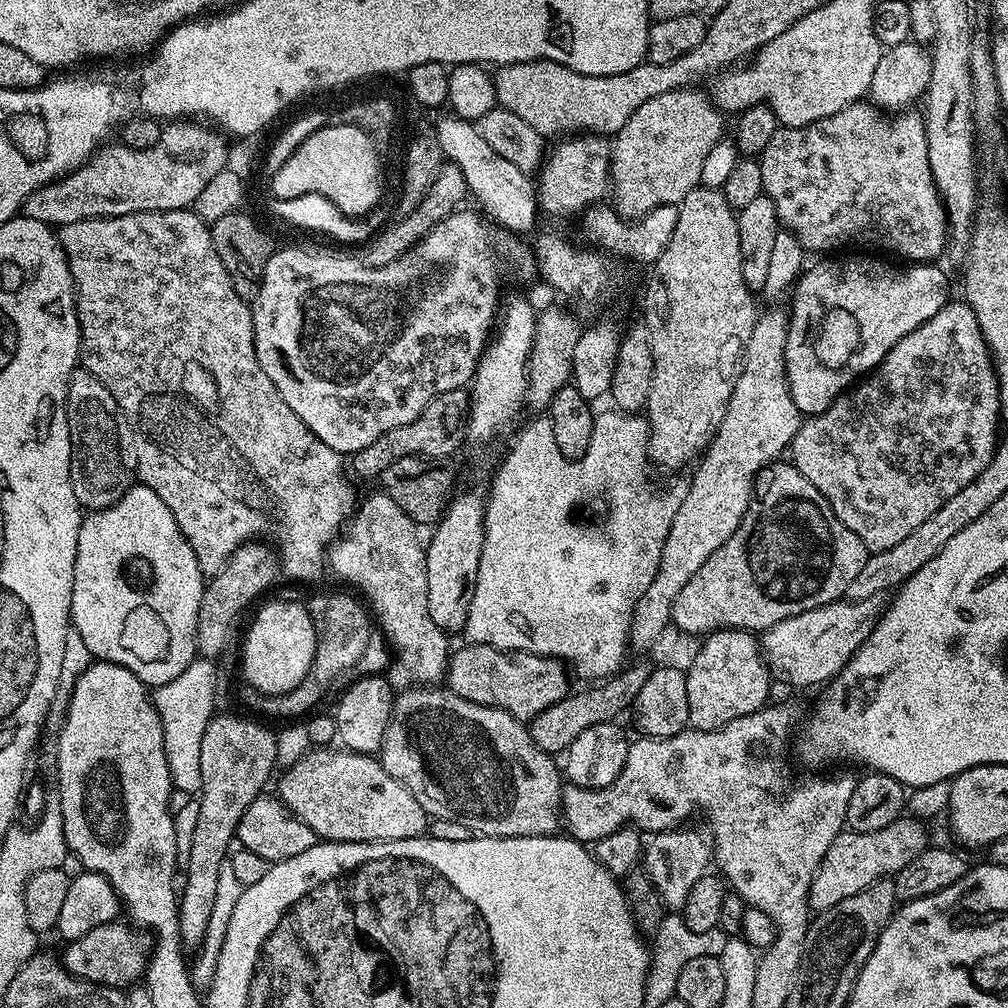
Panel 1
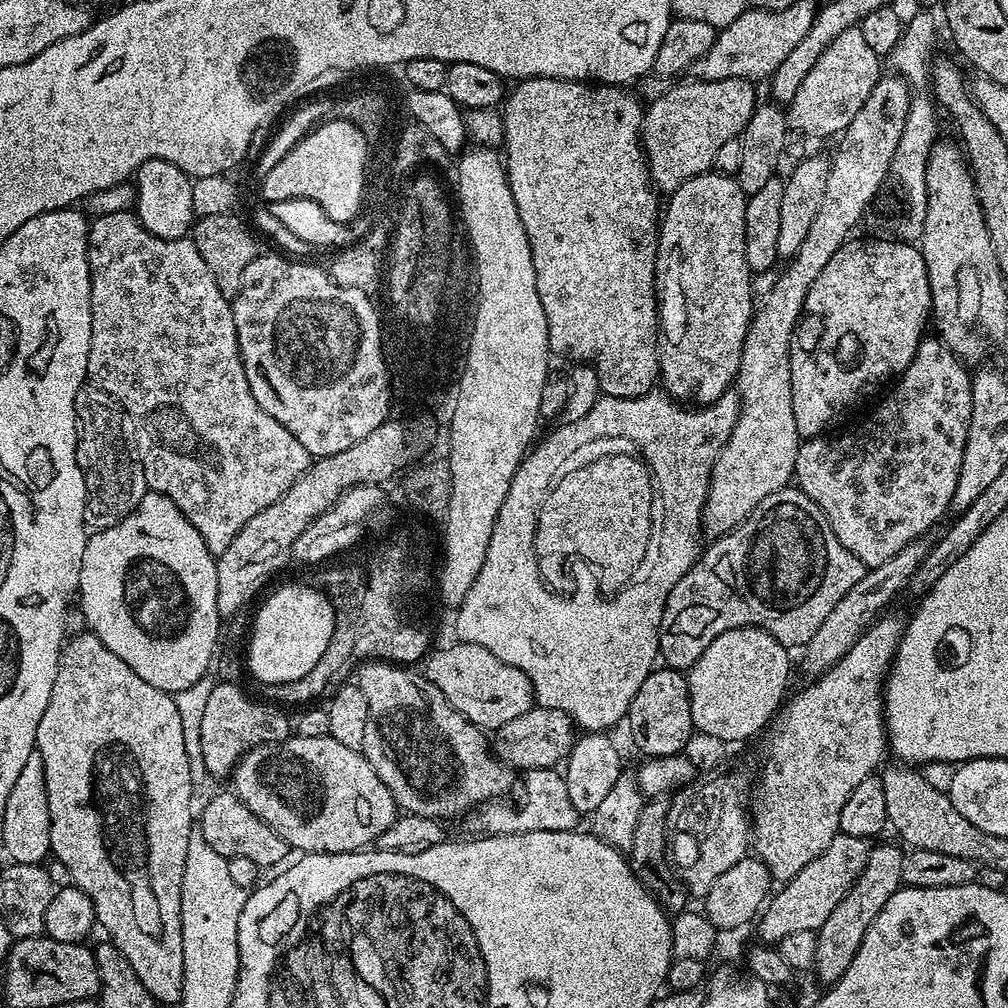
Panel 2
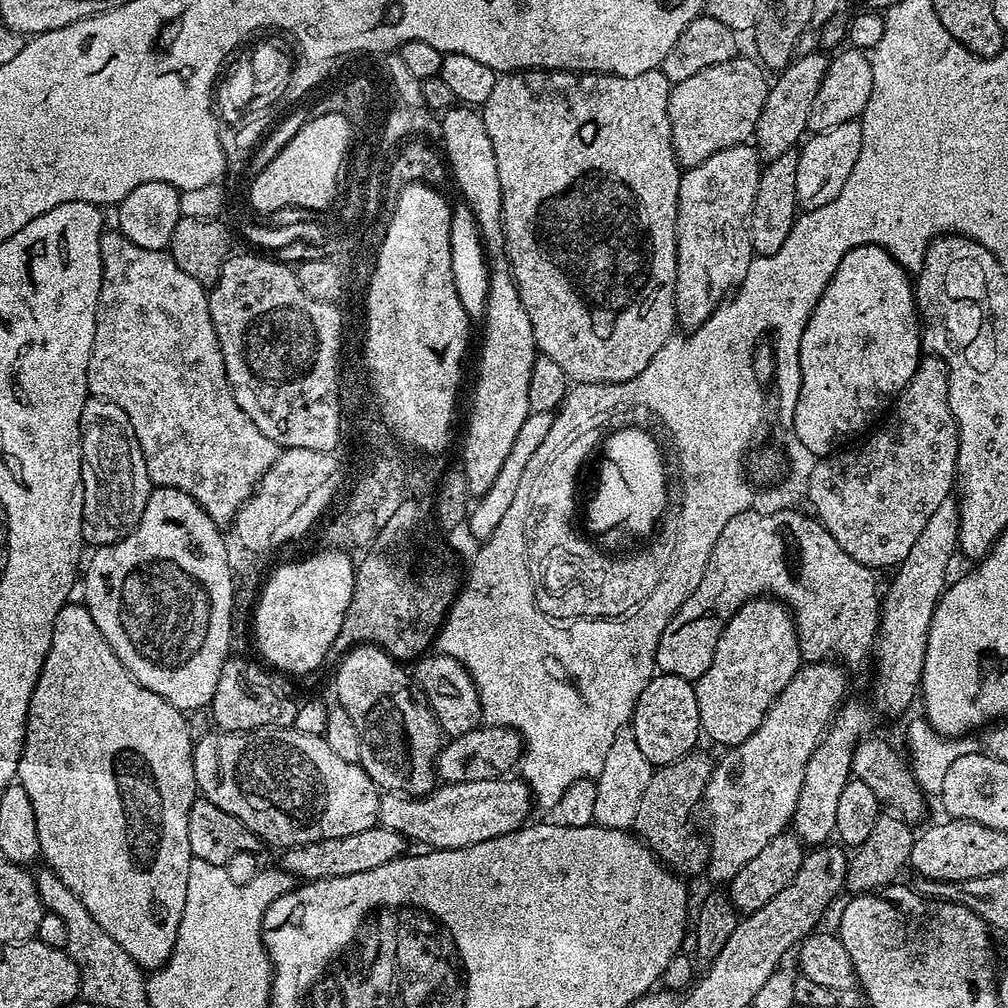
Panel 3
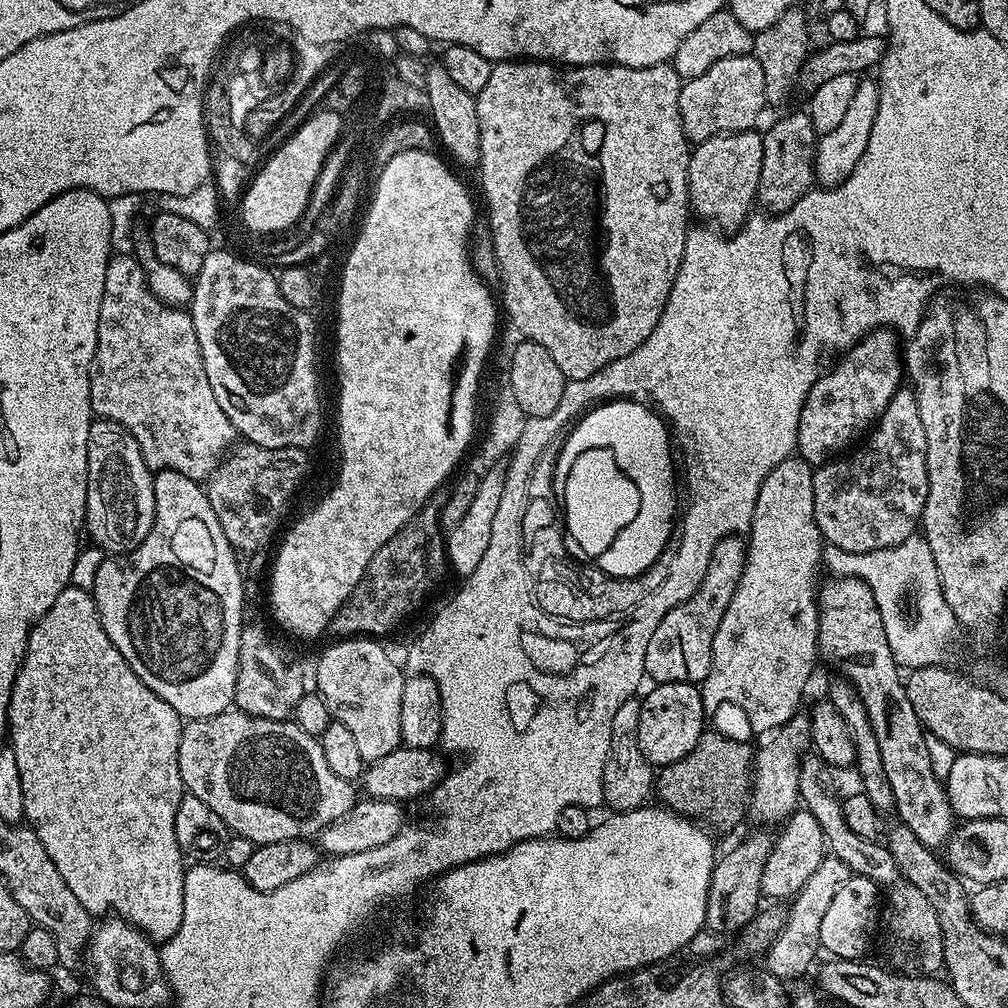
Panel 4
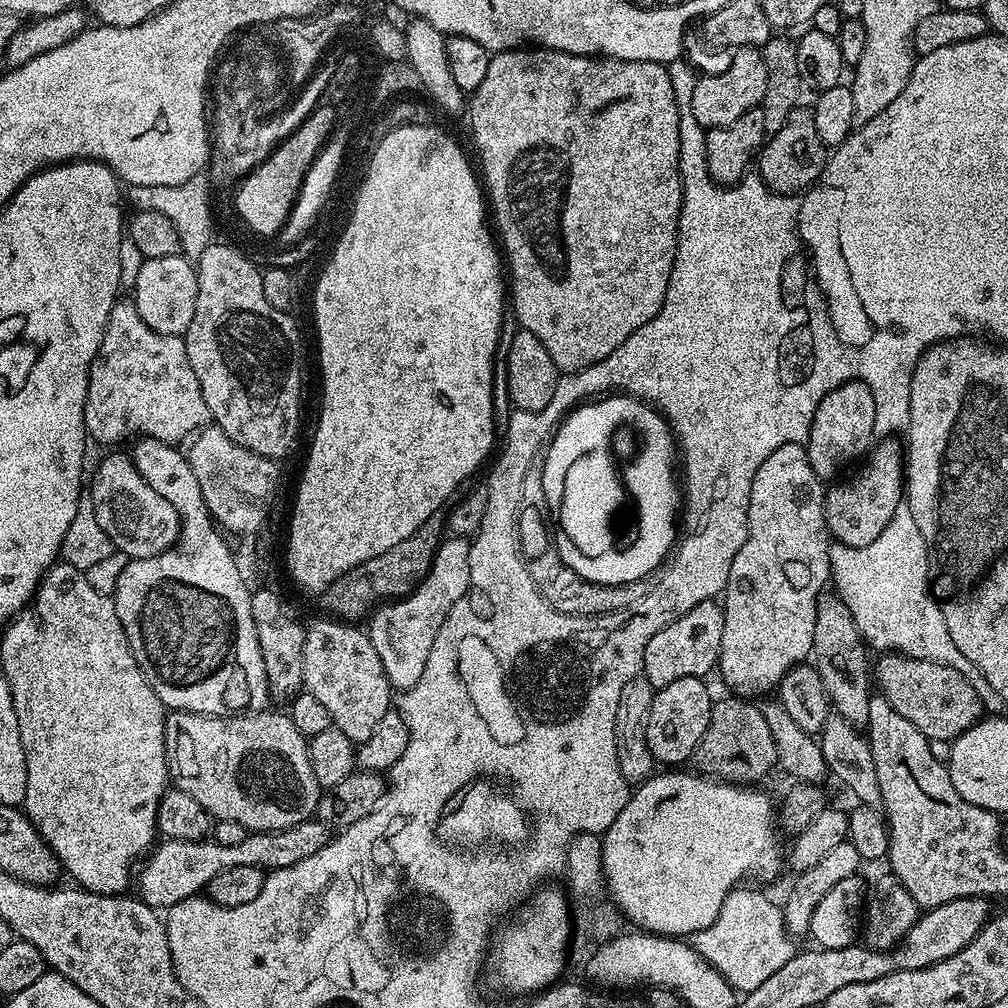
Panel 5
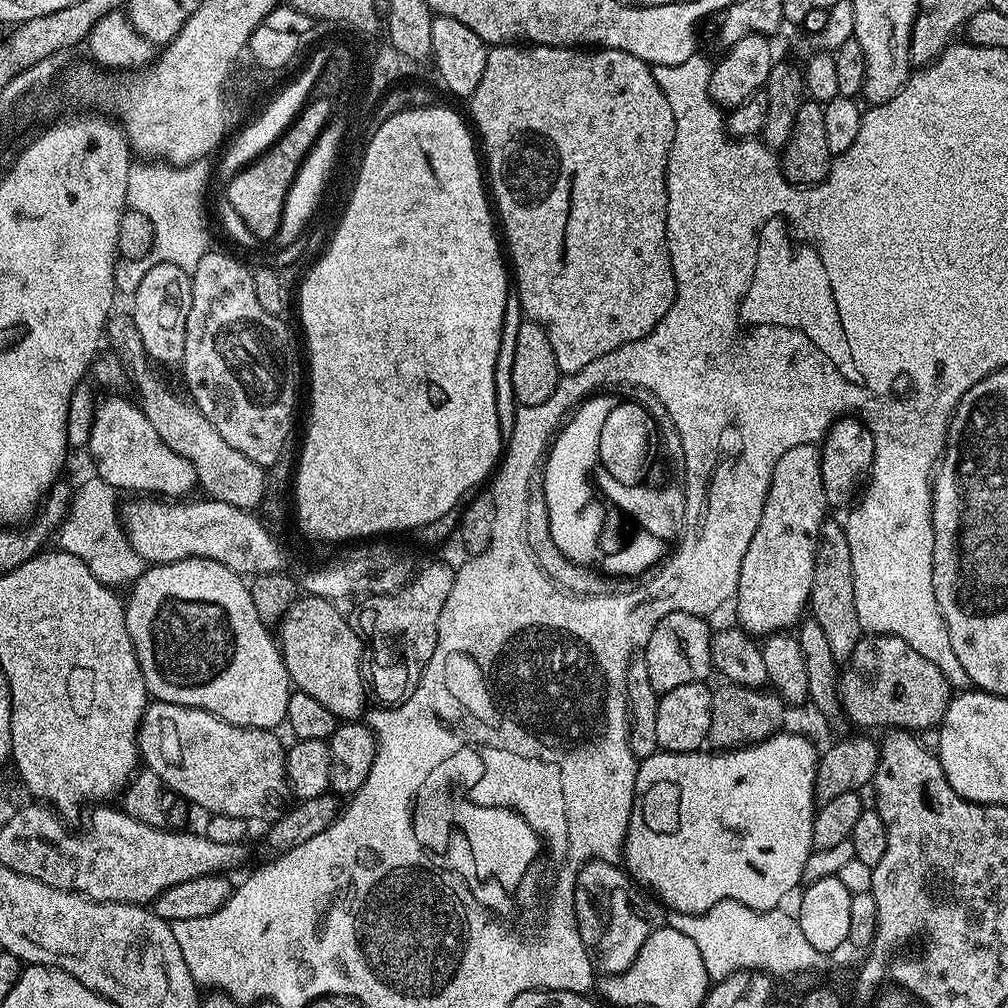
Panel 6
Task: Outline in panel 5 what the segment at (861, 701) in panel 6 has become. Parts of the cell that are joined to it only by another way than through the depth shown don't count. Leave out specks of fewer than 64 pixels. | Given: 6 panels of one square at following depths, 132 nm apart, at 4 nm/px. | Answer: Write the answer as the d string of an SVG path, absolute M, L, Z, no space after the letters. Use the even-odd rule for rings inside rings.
M889 652L879 659L874 664L874 684L879 695L886 697L906 722L914 722L927 740L951 742L985 715L986 709L978 698L978 690L974 690L958 670L938 662L902 656L899 652Z

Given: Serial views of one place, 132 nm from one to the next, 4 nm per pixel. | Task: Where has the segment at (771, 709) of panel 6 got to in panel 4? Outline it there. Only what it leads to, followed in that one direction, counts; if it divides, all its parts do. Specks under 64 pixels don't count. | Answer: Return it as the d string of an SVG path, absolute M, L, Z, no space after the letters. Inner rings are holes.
M706 730L698 742L694 742L690 754L659 769L654 780L654 792L657 797L660 795L659 803L663 807L671 808L681 816L695 818L717 833L732 832L743 822L744 812L746 816L750 808L753 763L753 745Z

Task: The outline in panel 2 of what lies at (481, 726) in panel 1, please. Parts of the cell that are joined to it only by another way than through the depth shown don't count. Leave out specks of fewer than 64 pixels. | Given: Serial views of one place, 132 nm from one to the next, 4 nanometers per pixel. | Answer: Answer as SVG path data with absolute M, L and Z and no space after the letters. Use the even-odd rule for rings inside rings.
M368 662L363 665L364 668L358 677L358 683L362 694L366 694L366 702L368 703L368 717L366 718L366 738L364 739L364 747L362 749L364 756L370 762L370 766L374 766L374 774L378 774L378 778L382 778L382 782L386 786L386 790L390 790L392 797L396 799L397 805L405 813L414 816L429 816L435 820L447 821L447 816L463 817L474 808L507 797L508 791L513 791L514 780L512 784L513 769L500 759L499 755L490 747L490 740L486 737L485 729L471 724L465 716L458 714L458 710L454 710L454 706L450 706L450 702L446 702L446 698L442 694L442 690L438 690L438 686L434 686L434 682L430 682L419 671L413 670L408 666L397 666L387 662Z

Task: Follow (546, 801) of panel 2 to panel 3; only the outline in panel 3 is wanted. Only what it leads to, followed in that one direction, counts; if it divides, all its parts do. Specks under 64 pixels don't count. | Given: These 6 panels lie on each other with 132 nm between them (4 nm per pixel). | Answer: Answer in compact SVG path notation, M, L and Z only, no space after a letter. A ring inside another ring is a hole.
M497 778L482 782L458 782L457 784L441 783L432 789L427 796L403 796L401 792L384 792L380 798L379 823L385 828L402 834L409 842L424 844L425 849L439 850L441 848L469 848L478 842L493 840L505 836L508 832L515 832L525 827L527 818L534 812L532 792L523 779Z

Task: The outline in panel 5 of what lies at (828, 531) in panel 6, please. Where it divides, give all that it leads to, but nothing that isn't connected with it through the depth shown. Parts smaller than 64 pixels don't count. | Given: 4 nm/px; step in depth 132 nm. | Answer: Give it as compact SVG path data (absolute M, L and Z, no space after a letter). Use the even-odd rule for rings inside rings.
M835 591L821 592L816 603L812 643L814 666L822 678L823 692L828 696L829 705L837 715L846 718L859 729L863 729L868 723L870 702L874 695L874 680L870 675L868 655L869 649L860 637L858 626L854 626L854 614L850 614L846 602L842 602L842 598Z

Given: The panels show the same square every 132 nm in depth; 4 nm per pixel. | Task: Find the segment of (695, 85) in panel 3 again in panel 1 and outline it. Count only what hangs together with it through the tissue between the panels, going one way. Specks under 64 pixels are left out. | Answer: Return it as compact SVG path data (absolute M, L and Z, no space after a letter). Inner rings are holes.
M691 87L675 88L672 92L658 94L658 98L650 98L650 102L642 102L634 114L630 114L630 122L622 126L610 144L610 200L617 216L627 221L636 221L648 212L663 204L677 204L700 184L702 165L706 163L710 150L722 139L724 133L725 113L712 103L711 95L704 96L700 90Z

